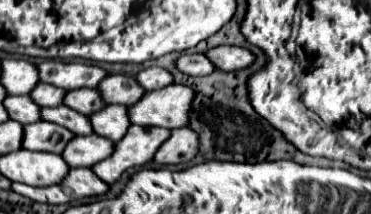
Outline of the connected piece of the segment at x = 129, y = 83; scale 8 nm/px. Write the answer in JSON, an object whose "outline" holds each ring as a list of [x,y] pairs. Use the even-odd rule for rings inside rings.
{"outline":[[[124,74],[106,76],[100,82],[98,90],[106,104],[122,104],[122,106],[130,106],[138,102],[144,94],[144,88],[132,76],[124,76]]]}

